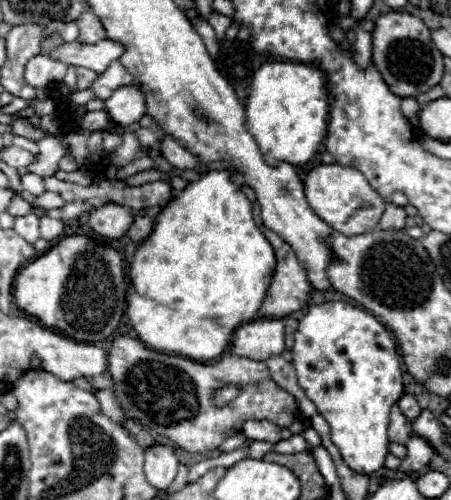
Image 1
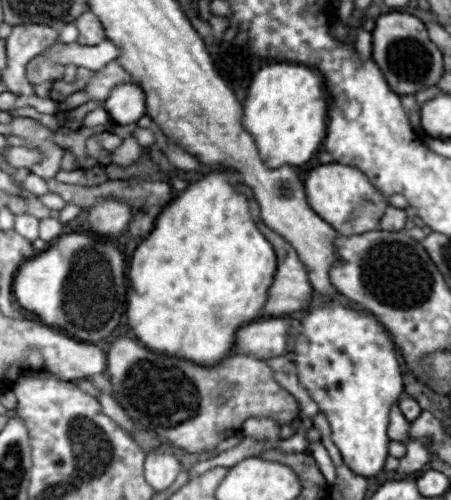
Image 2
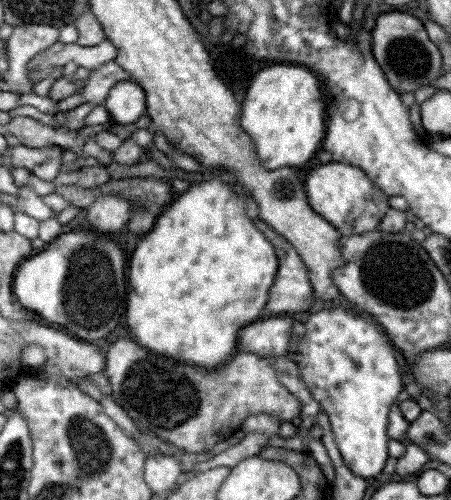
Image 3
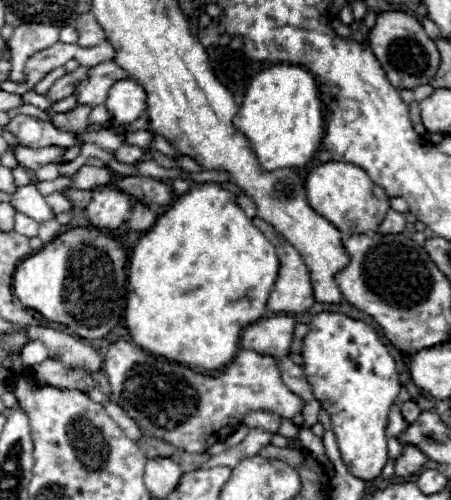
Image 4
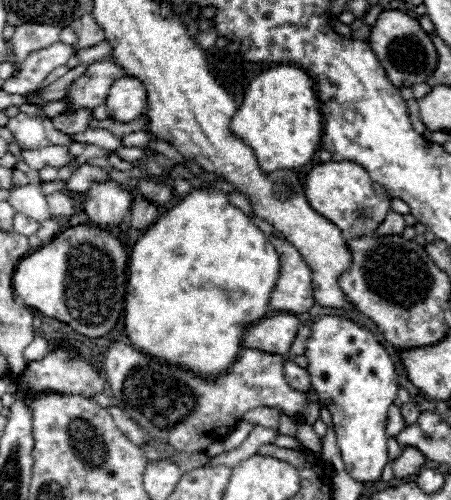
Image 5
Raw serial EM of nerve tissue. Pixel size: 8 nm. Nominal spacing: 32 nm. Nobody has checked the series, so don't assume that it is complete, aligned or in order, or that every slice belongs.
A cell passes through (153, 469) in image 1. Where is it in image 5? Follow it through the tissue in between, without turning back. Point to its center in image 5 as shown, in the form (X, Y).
(162, 478)

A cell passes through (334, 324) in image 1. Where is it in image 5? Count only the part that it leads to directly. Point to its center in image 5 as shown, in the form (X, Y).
(353, 374)

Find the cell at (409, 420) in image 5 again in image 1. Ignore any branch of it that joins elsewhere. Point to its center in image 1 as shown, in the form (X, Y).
(411, 408)

